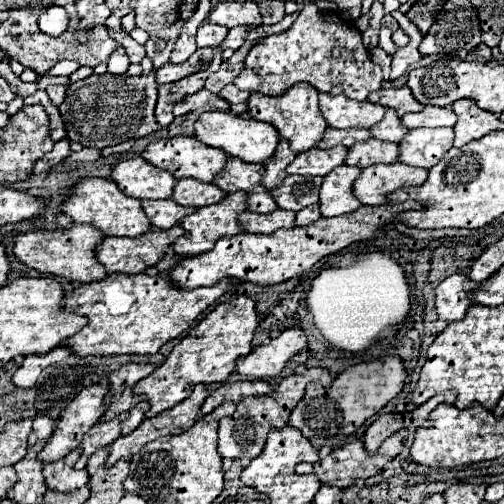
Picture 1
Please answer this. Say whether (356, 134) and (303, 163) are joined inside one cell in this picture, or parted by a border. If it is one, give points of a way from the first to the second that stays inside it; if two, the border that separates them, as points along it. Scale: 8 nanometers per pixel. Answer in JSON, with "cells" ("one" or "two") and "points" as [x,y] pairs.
{"cells":"two","points":[[317,146],[319,147],[319,149],[330,149],[331,147],[335,147],[335,145],[344,145],[348,148]]}

